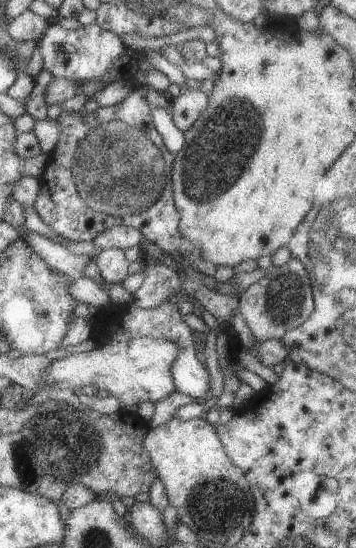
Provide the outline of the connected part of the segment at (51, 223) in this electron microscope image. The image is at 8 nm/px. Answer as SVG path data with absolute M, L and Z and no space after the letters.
M138 85L128 96L113 106L98 107L94 112L83 113L62 111L56 119L60 124L60 136L39 180L39 193L33 207L38 212L42 224L49 226L55 234L74 242L92 240L96 234L116 225L126 225L140 230L149 241L172 256L179 266L181 290L204 306L212 316L224 325L230 325L232 312L239 308L239 298L221 295L208 289L202 281L202 273L194 269L183 250L188 246L186 238L179 231L181 214L175 205L172 184L172 167L175 154L164 146L163 138L155 129L151 119L151 109L144 95L148 86Z

